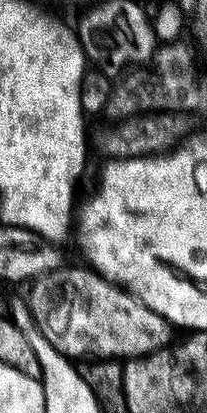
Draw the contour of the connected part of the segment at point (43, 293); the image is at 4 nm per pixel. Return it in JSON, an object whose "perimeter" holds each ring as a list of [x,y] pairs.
{"perimeter":[[[74,266],[71,270],[65,270],[65,268],[52,270],[48,274],[41,275],[30,290],[28,305],[32,316],[42,332],[41,337],[56,353],[63,354],[66,357],[63,359],[66,360],[78,360],[74,358],[129,360],[143,358],[146,354],[170,345],[172,327],[167,318],[152,312],[152,308],[148,308],[148,304],[144,304],[114,282],[109,282],[102,275],[94,273],[93,269],[85,269],[81,270],[80,267]]]}

